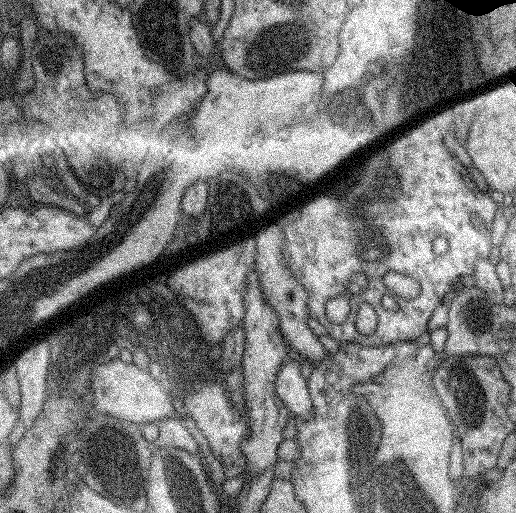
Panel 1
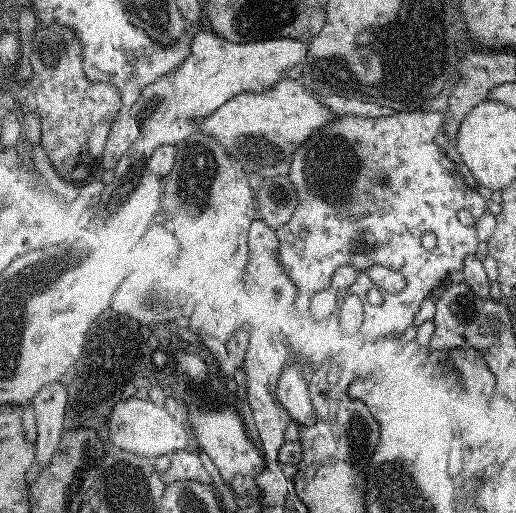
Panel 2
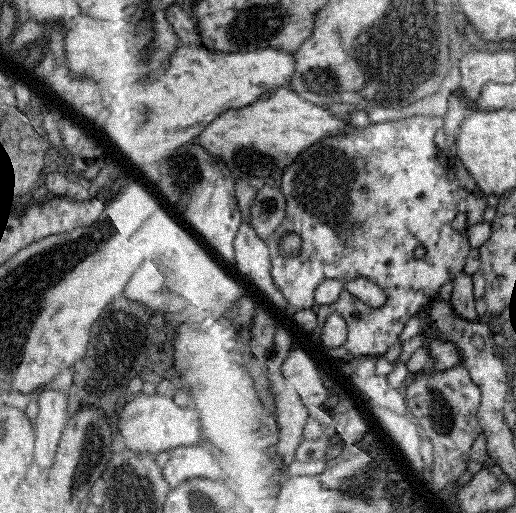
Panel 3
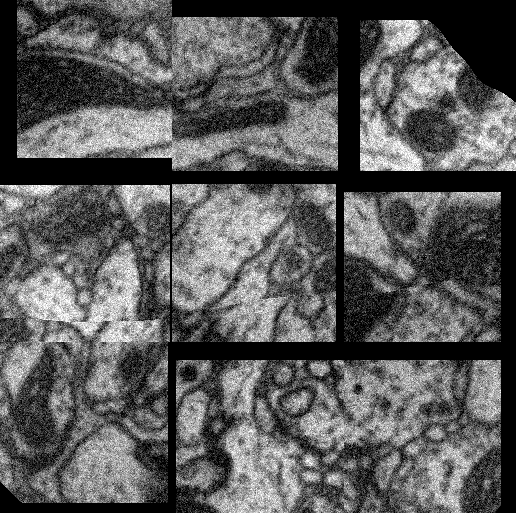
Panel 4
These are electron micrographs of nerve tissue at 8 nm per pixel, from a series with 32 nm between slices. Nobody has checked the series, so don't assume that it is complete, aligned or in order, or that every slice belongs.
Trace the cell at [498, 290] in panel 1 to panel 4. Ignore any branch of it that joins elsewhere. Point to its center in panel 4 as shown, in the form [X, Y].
[381, 475]

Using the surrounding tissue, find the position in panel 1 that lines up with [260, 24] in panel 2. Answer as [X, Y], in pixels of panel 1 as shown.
[273, 58]

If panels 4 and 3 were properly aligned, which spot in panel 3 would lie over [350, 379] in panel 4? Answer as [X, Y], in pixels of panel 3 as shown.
[375, 261]

